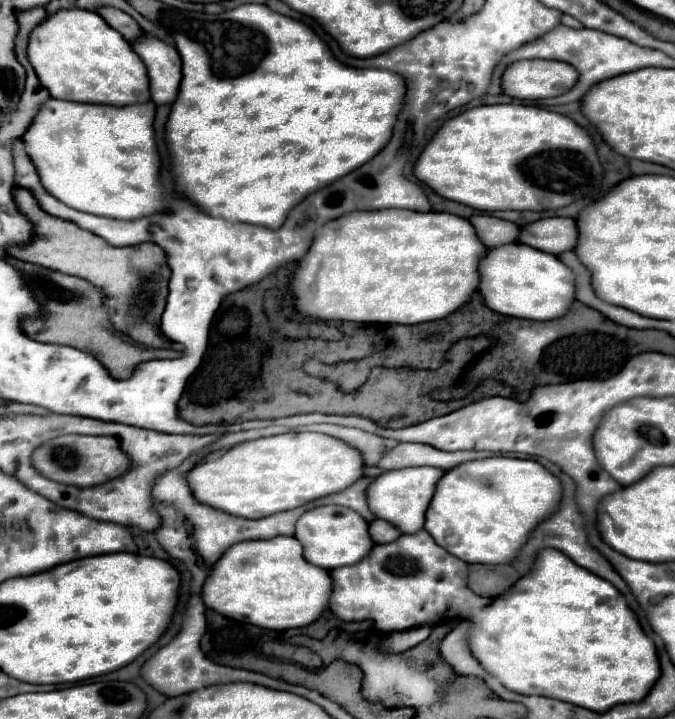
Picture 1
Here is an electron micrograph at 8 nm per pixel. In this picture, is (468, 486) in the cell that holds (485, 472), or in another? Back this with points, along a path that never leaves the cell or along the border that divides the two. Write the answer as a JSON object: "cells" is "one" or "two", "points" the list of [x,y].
{"cells":"one","points":[[475,476]]}

